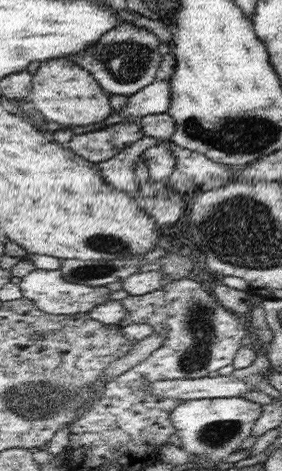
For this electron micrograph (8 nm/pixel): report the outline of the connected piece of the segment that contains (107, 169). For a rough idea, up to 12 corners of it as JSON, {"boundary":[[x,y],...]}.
{"boundary":[[144,135],[100,162],[113,188],[138,198],[136,162],[159,139]]}

